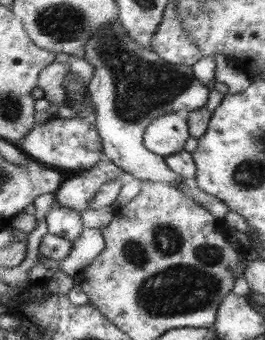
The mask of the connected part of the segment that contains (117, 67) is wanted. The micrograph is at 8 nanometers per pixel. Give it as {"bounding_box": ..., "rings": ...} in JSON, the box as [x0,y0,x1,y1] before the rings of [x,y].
{"bounding_box":[79,20,208,188],"rings":[[[113,20],[106,28],[93,32],[79,54],[91,66],[91,79],[86,85],[86,89],[89,91],[87,99],[95,109],[92,122],[95,129],[98,130],[99,139],[102,141],[102,152],[105,159],[116,165],[120,170],[133,174],[135,179],[161,182],[174,188],[178,183],[184,183],[187,187],[192,187],[194,184],[191,180],[171,171],[166,166],[163,158],[151,153],[142,142],[142,135],[146,131],[146,127],[158,117],[173,113],[185,115],[204,108],[208,90],[200,81],[195,79],[191,67],[173,65],[171,62],[166,62],[163,58],[160,58],[149,48],[140,46],[128,36],[126,29],[119,20]]]}

